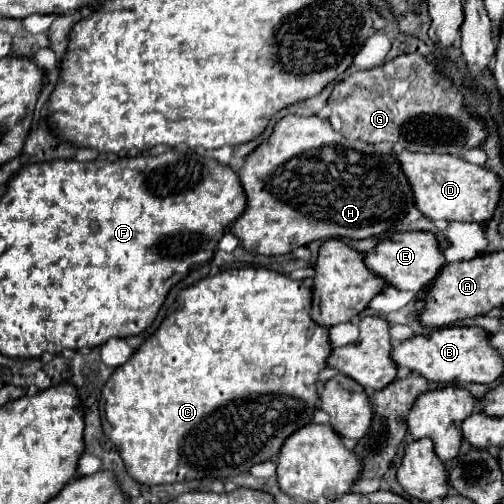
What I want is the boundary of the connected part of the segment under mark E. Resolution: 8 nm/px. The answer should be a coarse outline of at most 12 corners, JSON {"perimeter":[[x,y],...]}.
{"perimeter":[[391,232],[363,262],[421,292],[445,264],[431,232]]}

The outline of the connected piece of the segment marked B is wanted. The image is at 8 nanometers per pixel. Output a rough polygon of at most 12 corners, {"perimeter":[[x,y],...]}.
{"perimeter":[[483,328],[403,340],[391,360],[429,382],[491,384],[503,356]]}

